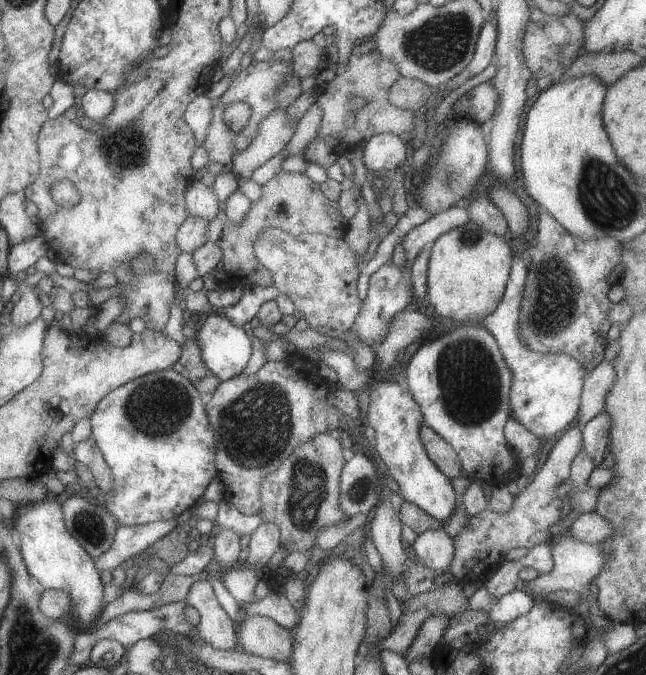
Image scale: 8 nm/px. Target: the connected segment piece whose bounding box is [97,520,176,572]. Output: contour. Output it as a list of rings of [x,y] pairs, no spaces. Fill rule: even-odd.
[[[162,520],[135,526],[117,525],[111,546],[99,556],[98,572],[128,564],[134,554],[144,551],[150,544],[165,536],[176,526],[174,520]]]

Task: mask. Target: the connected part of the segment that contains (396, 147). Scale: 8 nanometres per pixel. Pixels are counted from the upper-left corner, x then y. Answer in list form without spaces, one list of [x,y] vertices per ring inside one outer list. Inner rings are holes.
[[[376,134],[364,141],[361,149],[361,160],[366,170],[389,172],[405,166],[409,161],[410,148],[394,134]]]

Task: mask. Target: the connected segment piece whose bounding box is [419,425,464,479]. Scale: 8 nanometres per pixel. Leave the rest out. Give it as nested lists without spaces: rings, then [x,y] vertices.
[[[419,426],[419,438],[421,438],[421,444],[430,449],[429,460],[441,470],[441,472],[448,478],[457,478],[457,476],[463,475],[463,468],[459,463],[457,454],[449,444],[446,444],[438,434],[435,434],[434,430],[431,430],[428,426]]]

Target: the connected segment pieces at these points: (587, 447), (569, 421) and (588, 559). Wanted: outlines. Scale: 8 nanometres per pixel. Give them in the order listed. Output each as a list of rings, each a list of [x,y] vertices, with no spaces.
[[[607,412],[597,414],[581,429],[582,448],[593,460],[595,467],[599,467],[608,451],[609,432],[611,432],[611,416],[607,416]]]
[[[512,252],[512,259],[501,302],[491,314],[485,316],[482,323],[495,338],[510,372],[509,416],[541,440],[553,436],[555,432],[564,431],[575,423],[580,405],[583,376],[587,374],[587,371],[571,356],[561,353],[531,352],[519,340],[517,314],[519,314],[526,278],[526,265],[523,263],[521,254]]]
[[[564,533],[551,539],[549,548],[551,548],[552,562],[554,563],[552,570],[547,574],[538,574],[529,582],[521,581],[523,591],[527,591],[529,596],[543,596],[543,594],[557,592],[558,590],[577,592],[583,598],[583,601],[587,602],[589,600],[587,585],[597,576],[597,572],[600,572],[601,566],[605,562],[605,552],[601,552],[597,543],[579,542],[570,534]]]

